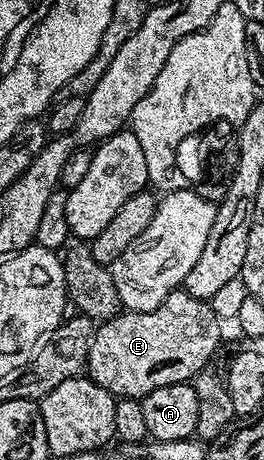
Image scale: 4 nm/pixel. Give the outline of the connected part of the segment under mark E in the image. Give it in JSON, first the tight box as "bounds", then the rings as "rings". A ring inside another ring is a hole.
{"bounds":[87,289,220,400],"rings":[[[177,289],[153,311],[124,311],[112,319],[103,320],[95,328],[88,347],[87,378],[93,379],[102,389],[122,399],[143,400],[144,396],[162,389],[162,385],[178,385],[195,380],[204,367],[213,362],[212,354],[220,343],[220,319],[211,302],[194,297]]]}

